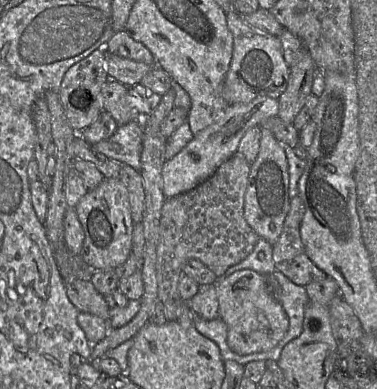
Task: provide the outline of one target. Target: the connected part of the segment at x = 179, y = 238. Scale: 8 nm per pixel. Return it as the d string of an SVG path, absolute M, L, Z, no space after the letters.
M236 152L223 162L214 174L193 190L167 198L161 209L159 220L159 241L157 245L156 277L158 299L164 306L167 321L177 319L178 306L183 301L178 293L178 282L183 275L183 267L190 259L197 259L206 265L217 277L222 277L227 269L243 261L253 251L259 236L244 217L245 194L251 165L245 157Z

